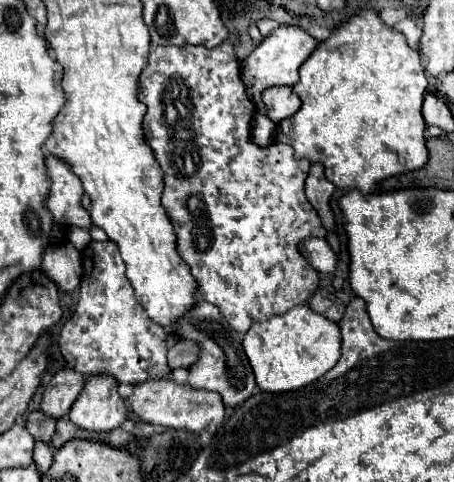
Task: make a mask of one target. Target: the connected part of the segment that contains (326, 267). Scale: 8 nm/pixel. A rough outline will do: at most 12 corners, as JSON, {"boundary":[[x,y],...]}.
{"boundary":[[310,237],[300,253],[320,273],[336,269],[336,255],[326,239]]}

